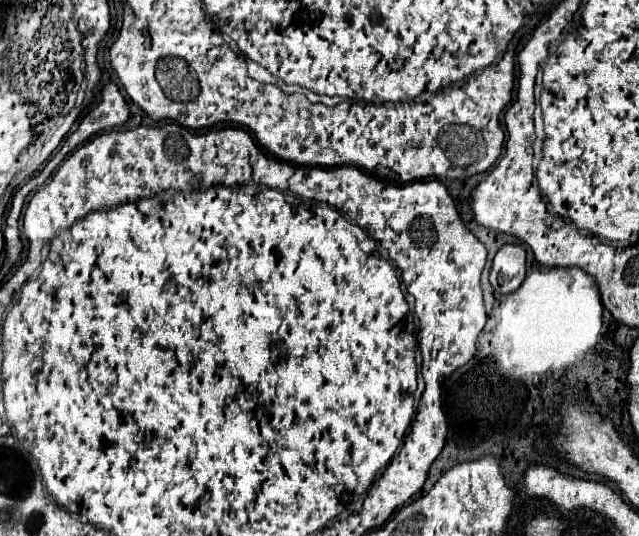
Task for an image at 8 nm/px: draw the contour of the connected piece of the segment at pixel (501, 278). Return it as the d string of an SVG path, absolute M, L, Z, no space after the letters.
M504 244L492 262L490 284L498 294L510 294L520 288L526 276L526 252L520 244Z

